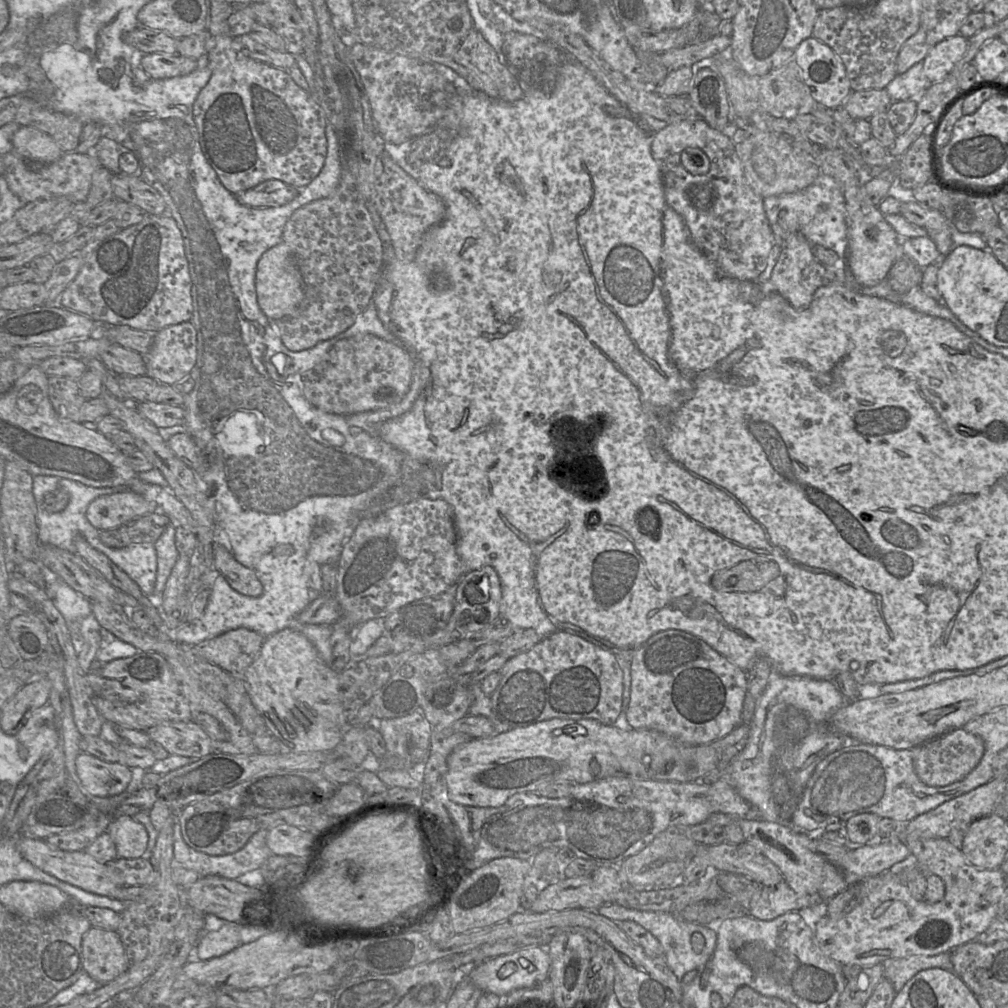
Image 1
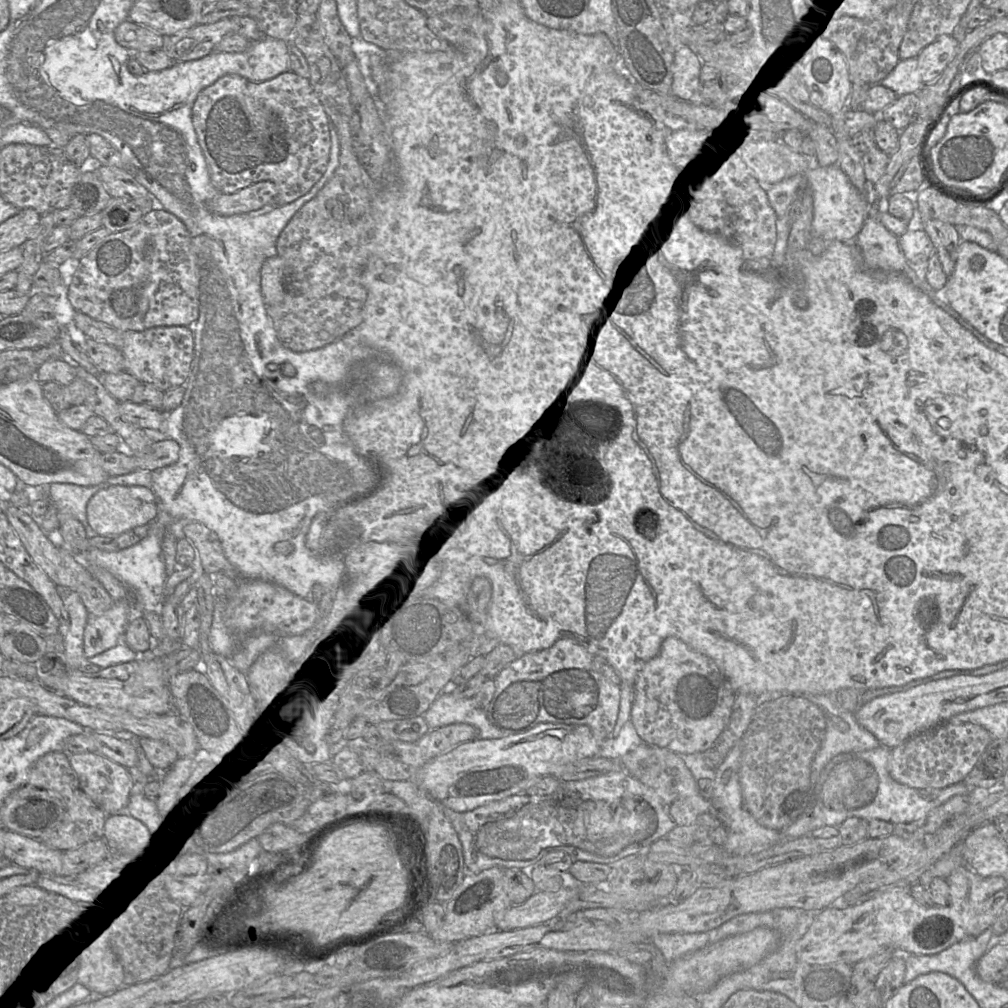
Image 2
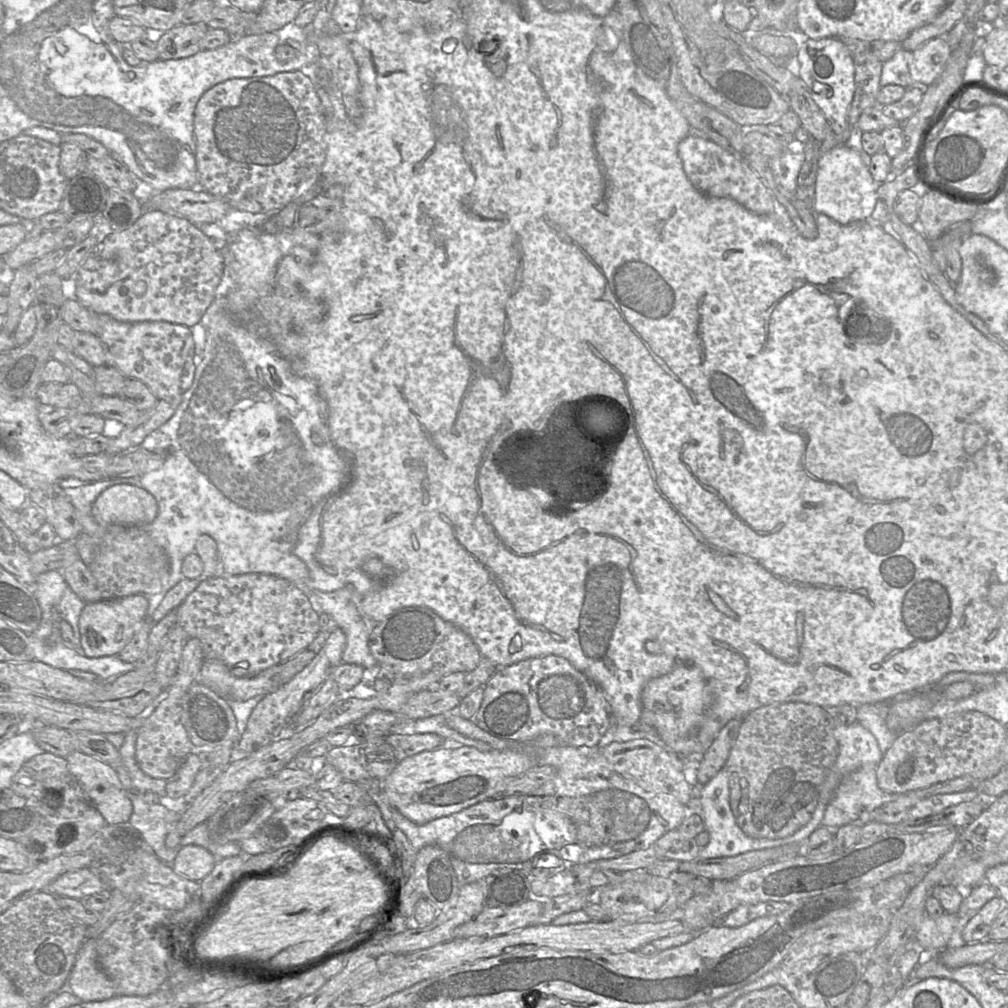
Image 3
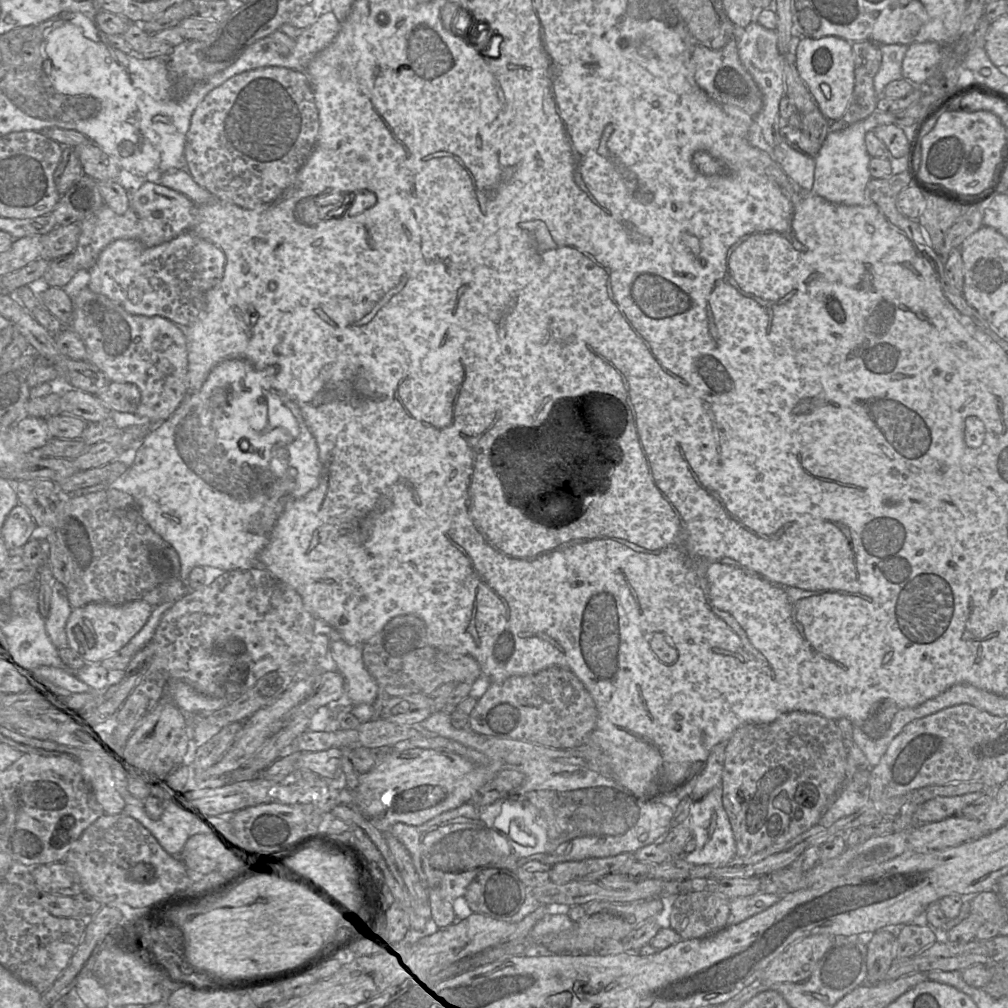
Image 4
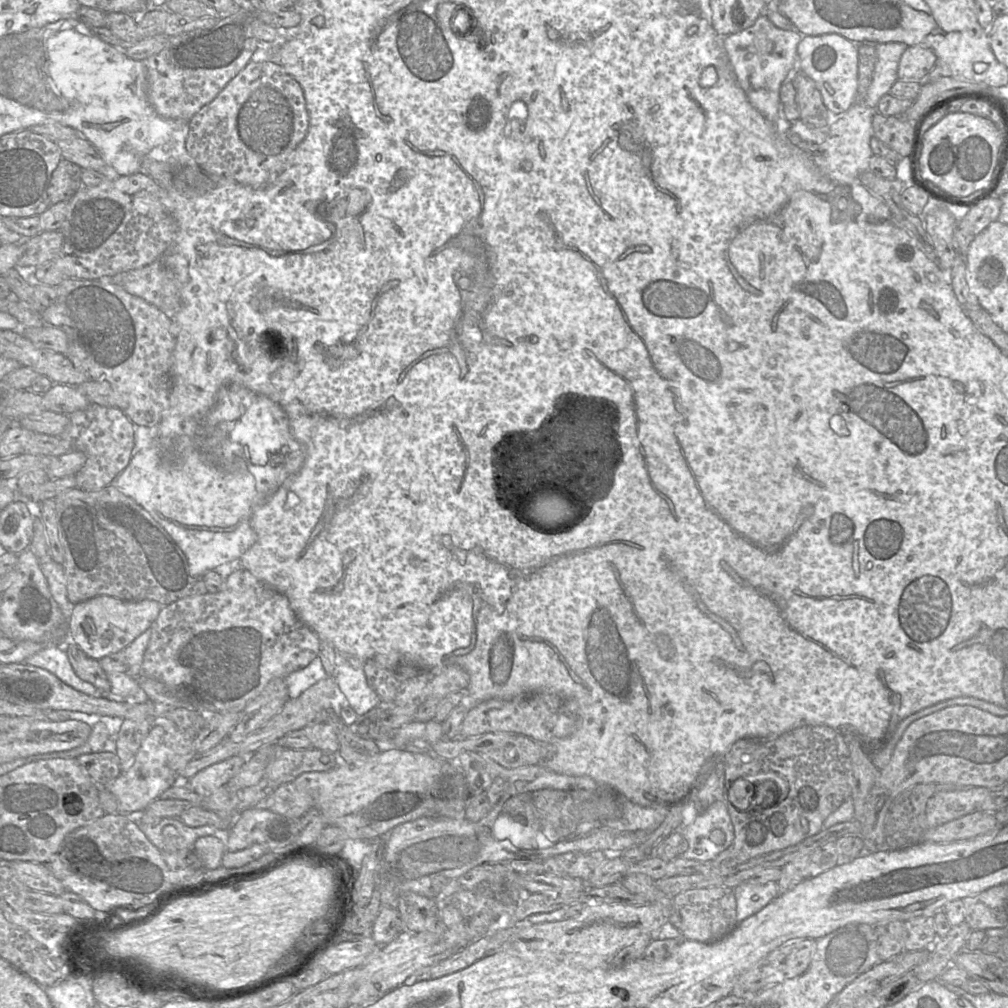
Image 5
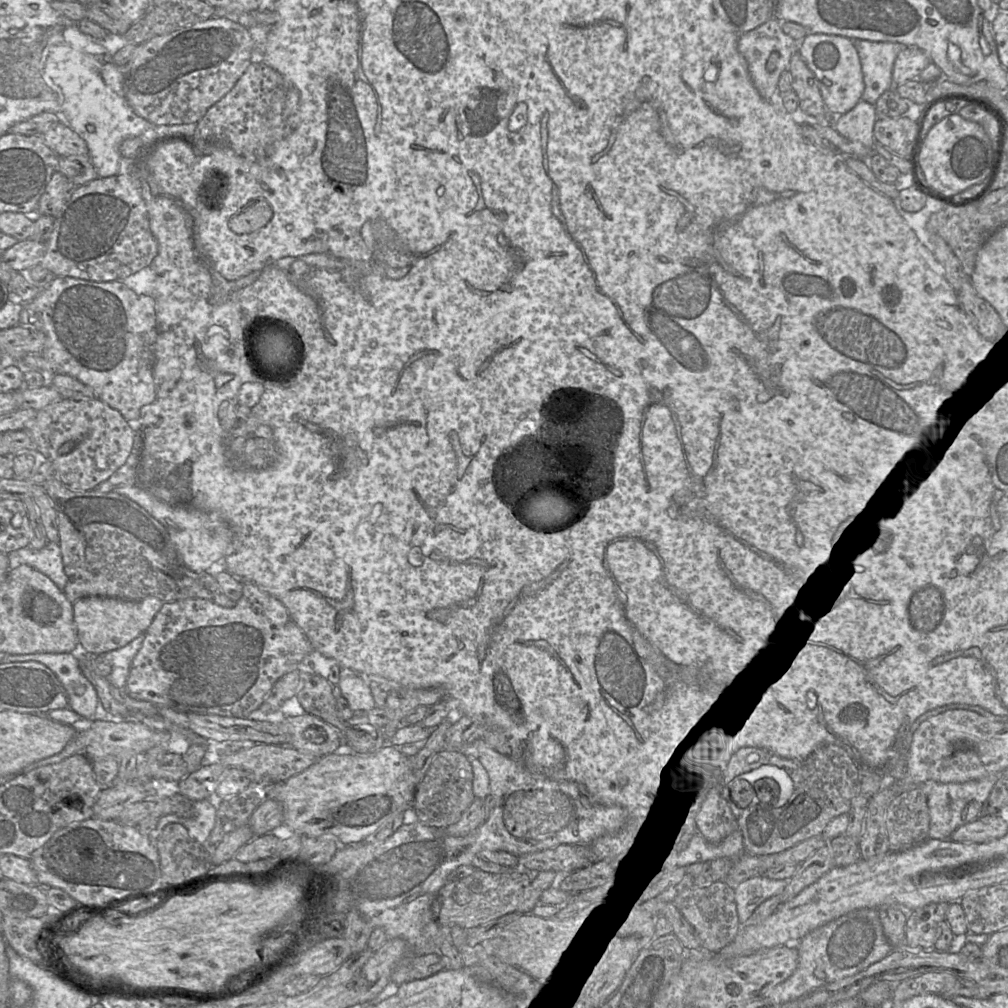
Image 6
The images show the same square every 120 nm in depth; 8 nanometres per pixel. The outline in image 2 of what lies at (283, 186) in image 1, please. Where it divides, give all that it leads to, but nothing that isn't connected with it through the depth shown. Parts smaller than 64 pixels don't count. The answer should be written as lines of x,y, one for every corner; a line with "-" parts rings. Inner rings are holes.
259,181
233,194
218,194
209,202
209,208
222,216
247,214
272,203
276,194
274,182

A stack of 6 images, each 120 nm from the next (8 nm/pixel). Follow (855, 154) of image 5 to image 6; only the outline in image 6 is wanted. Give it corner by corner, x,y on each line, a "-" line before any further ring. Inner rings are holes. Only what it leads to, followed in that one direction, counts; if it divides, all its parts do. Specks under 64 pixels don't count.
860,100
854,108
834,119
834,128
845,138
874,148
875,104

